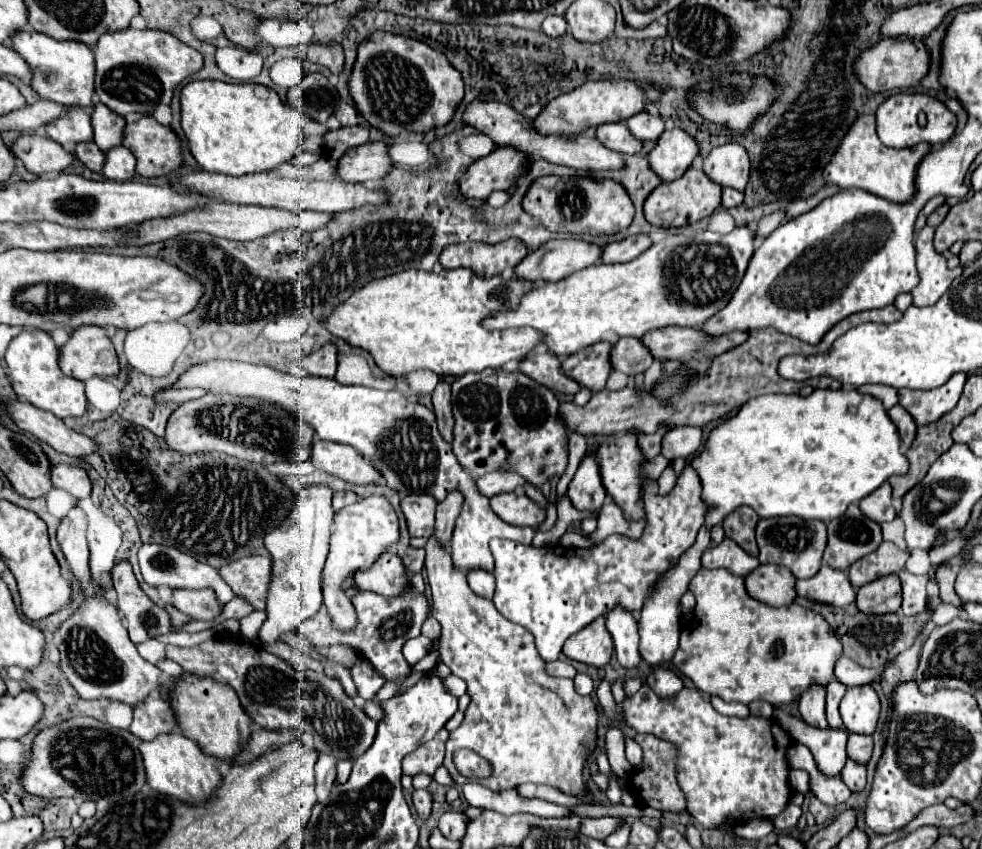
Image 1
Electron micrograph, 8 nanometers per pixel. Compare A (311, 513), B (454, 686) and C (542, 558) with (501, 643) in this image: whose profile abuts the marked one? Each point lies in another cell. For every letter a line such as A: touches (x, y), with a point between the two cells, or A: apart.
A: apart
B: touches (461, 679)
C: touches (519, 625)

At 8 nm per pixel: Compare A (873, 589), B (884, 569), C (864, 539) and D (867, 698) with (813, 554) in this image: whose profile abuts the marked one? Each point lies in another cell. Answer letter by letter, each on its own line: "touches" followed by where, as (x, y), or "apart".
A: apart
B: apart
C: touches (826, 542)
D: apart

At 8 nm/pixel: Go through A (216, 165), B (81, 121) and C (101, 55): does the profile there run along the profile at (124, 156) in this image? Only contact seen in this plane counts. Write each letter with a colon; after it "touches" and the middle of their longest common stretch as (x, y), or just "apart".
A: apart
B: apart
C: apart

